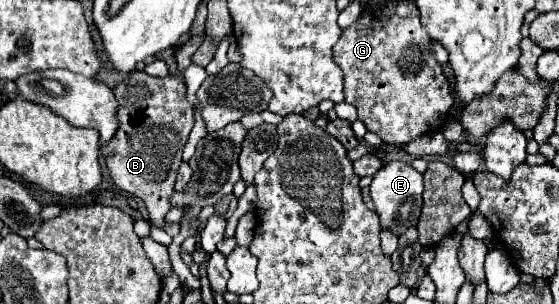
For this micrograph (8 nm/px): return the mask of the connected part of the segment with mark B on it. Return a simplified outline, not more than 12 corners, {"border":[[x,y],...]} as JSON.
{"border":[[131,72],[101,148],[163,226],[193,128],[185,84]]}

